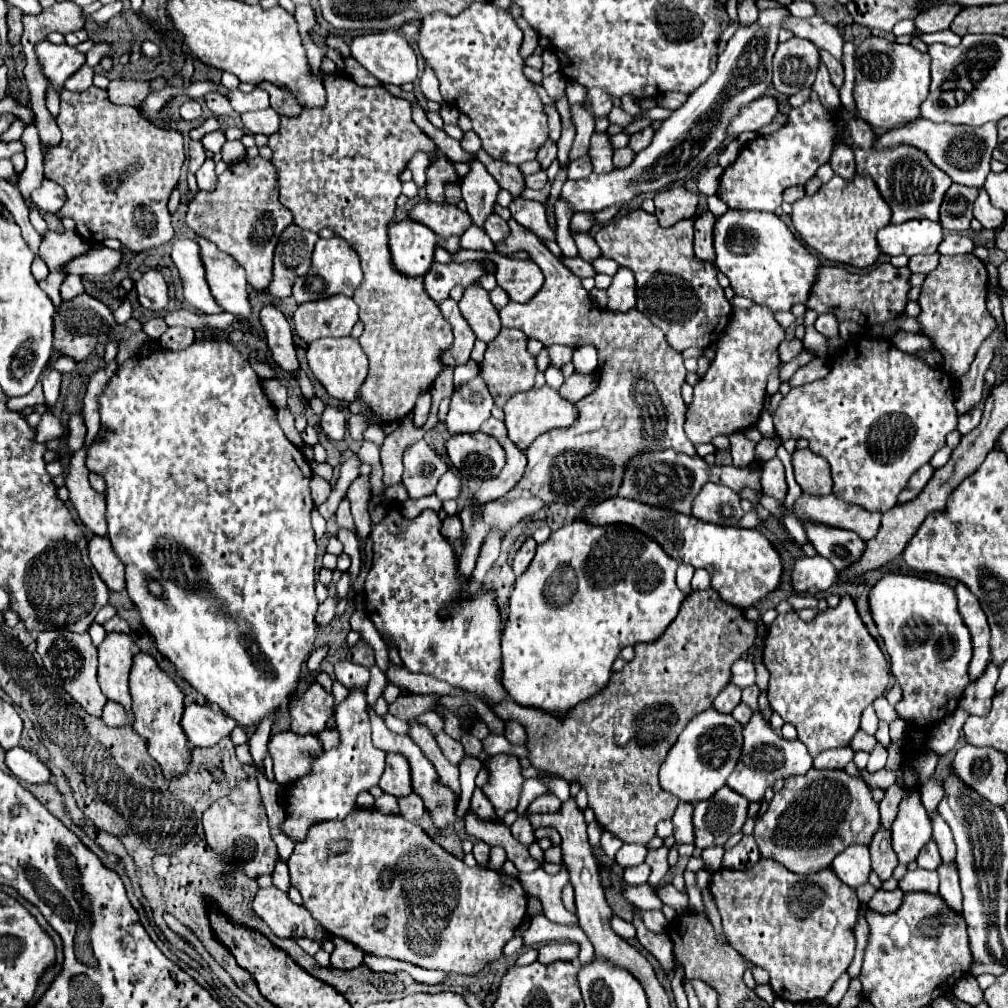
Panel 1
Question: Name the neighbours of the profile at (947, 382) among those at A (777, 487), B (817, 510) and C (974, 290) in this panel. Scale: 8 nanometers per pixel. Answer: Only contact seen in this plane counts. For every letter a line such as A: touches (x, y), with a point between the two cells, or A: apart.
A: touches (767, 460)
B: touches (856, 504)
C: touches (947, 373)

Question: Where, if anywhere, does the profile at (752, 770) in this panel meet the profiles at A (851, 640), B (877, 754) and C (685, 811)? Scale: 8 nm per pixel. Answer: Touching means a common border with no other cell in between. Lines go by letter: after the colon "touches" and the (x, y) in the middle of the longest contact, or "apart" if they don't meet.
A: touches (805, 747)
B: apart
C: apart

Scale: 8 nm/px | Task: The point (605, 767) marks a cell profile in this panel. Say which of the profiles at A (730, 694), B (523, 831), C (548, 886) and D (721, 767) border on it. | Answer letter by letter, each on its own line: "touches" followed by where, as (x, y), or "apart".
A: touches (718, 694)
B: apart
C: apart
D: touches (669, 751)

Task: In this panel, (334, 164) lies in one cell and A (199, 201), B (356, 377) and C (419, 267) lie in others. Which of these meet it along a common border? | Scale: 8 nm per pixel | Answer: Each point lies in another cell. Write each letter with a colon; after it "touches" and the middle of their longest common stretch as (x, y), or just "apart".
A: touches (278, 192)
B: touches (368, 367)
C: touches (391, 261)

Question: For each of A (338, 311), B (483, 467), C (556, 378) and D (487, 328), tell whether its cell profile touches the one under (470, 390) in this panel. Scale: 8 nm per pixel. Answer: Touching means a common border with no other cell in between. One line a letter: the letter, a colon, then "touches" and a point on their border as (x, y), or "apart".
A: apart
B: touches (463, 432)
C: apart
D: apart

